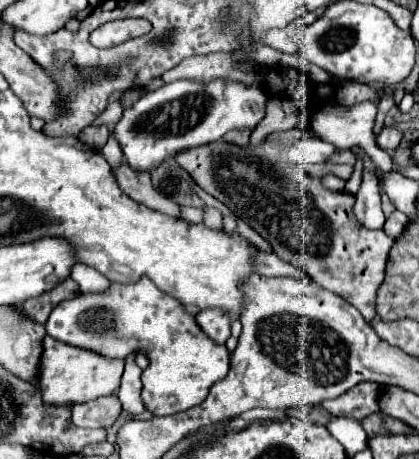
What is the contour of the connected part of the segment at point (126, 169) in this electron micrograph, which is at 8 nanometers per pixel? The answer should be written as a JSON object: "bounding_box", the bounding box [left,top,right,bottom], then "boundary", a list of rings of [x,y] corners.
{"bounding_box":[116,164,182,218],"boundary":[[[122,164],[116,172],[116,182],[118,186],[122,188],[124,194],[128,194],[134,202],[140,202],[156,212],[162,212],[162,214],[168,214],[170,218],[182,218],[180,216],[180,206],[176,202],[172,202],[170,198],[158,194],[152,184],[150,184],[150,174],[144,174],[144,172],[136,172],[132,170],[130,166]]]}

